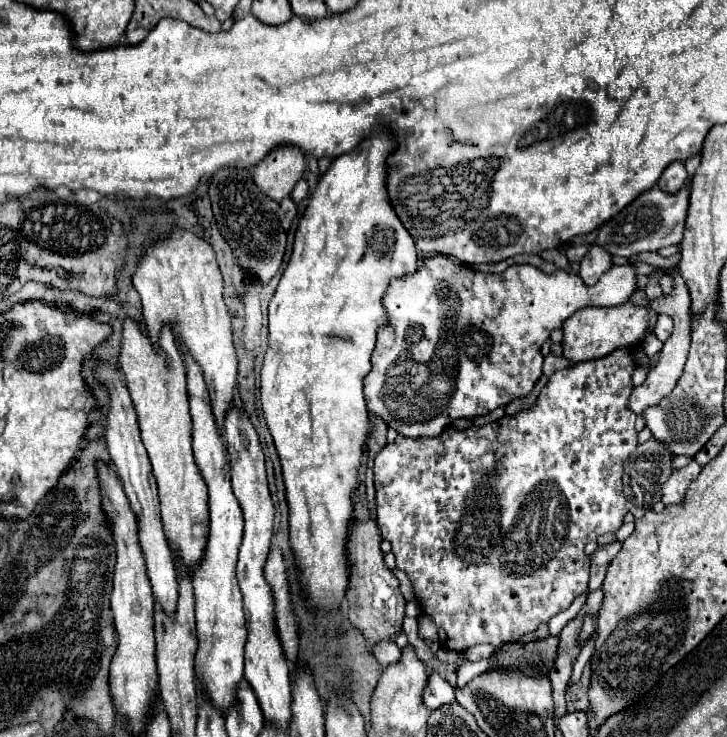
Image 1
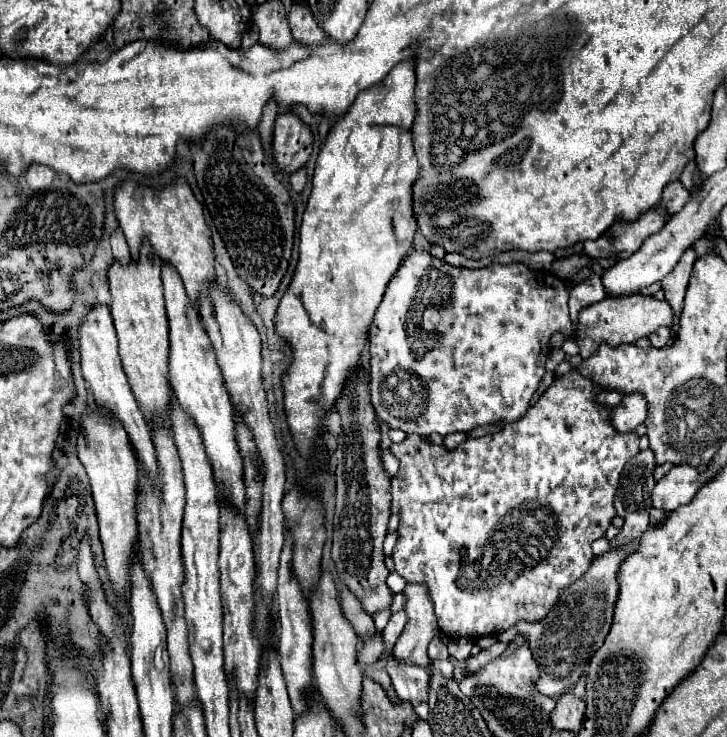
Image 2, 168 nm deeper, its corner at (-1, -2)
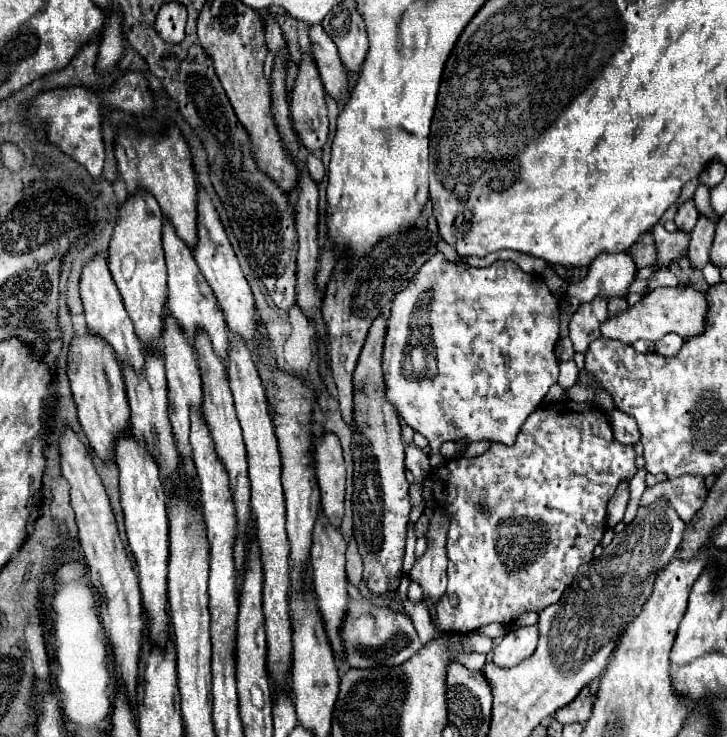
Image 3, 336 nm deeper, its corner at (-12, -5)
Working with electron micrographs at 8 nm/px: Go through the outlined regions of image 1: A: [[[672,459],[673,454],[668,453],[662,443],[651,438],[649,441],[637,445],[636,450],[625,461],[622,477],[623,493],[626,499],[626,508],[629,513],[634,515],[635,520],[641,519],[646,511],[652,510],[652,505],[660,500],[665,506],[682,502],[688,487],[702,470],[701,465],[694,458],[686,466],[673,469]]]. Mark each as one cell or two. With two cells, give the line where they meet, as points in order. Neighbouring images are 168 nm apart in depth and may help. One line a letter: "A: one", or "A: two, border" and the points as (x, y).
A: two, border (673, 469), (661, 485), (661, 499)

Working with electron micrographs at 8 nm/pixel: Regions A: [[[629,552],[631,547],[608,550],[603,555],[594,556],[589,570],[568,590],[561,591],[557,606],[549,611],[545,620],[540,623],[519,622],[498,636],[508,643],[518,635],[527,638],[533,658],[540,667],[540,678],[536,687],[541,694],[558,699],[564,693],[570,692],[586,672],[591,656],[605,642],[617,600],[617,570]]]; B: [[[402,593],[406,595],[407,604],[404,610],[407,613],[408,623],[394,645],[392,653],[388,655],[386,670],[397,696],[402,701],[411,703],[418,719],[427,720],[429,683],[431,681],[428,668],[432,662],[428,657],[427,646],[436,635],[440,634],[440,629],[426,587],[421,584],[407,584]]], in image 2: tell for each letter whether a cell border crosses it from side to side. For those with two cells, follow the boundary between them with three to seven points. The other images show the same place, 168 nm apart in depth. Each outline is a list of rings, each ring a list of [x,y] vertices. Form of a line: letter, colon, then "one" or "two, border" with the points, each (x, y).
A: one
B: two, border (389, 654), (399, 664), (421, 666), (427, 669)

